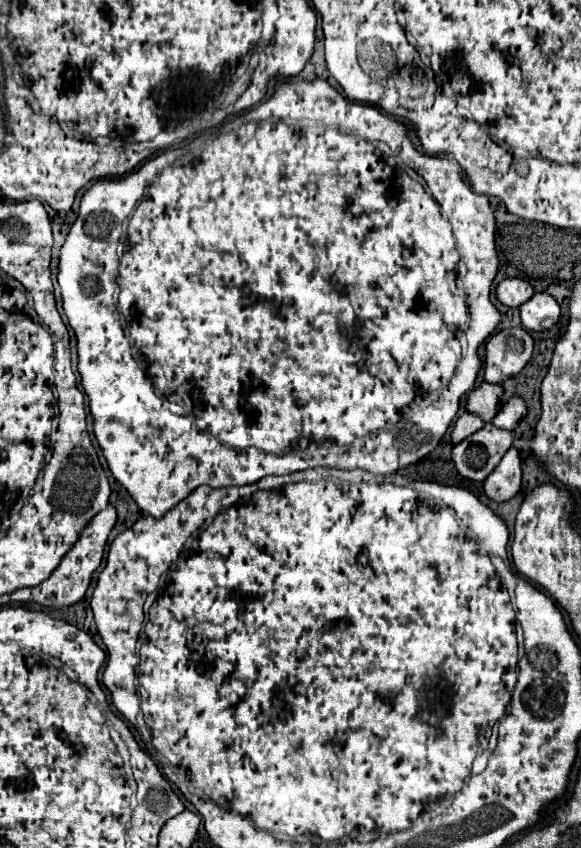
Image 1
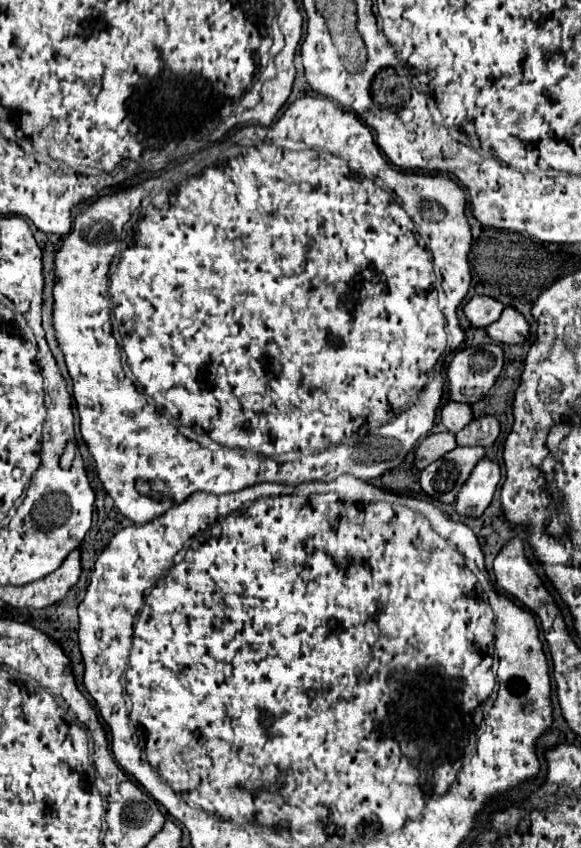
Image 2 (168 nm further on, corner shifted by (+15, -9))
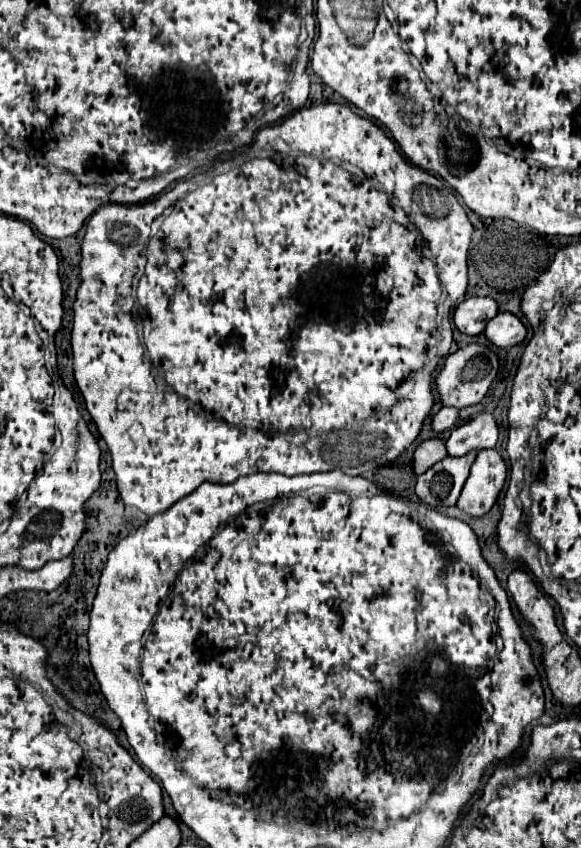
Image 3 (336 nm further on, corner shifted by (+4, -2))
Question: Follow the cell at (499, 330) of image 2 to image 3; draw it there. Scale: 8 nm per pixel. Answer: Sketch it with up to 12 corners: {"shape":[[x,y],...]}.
{"shape":[[498,313],[484,335],[496,349],[524,341],[526,327],[516,315]]}

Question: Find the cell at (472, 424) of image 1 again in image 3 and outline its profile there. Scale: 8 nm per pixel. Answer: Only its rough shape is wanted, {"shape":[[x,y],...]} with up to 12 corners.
{"shape":[[440,437],[420,443],[412,457],[416,475],[446,457]]}

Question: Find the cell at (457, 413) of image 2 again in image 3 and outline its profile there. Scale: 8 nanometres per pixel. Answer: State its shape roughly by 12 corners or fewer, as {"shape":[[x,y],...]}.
{"shape":[[440,409],[432,417],[432,431],[444,433],[458,423],[456,409]]}

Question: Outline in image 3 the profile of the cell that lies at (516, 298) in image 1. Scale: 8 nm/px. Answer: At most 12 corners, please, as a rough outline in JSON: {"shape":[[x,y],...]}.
{"shape":[[472,297],[454,311],[464,335],[480,335],[498,313],[490,297]]}

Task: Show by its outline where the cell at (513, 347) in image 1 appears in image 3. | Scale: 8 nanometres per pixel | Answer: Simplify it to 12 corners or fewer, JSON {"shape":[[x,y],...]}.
{"shape":[[490,345],[450,353],[434,379],[444,407],[480,403],[498,373]]}

